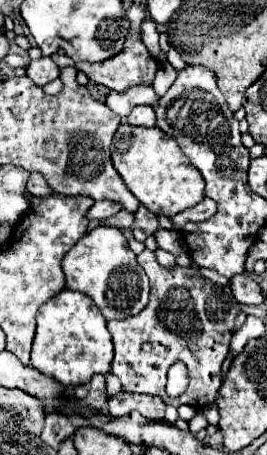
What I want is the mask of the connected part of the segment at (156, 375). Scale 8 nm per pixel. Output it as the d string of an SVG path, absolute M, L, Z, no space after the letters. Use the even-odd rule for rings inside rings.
M149 250L139 254L137 260L151 280L151 298L149 298L147 308L141 314L131 316L127 320L115 320L115 322L107 324L107 328L113 336L113 346L115 346L111 372L121 380L125 392L161 396L165 400L165 404L171 404L171 406L189 404L189 406L201 408L205 404L215 402L215 398L219 394L219 386L221 386L221 364L229 354L229 340L243 326L245 314L241 312L237 300L233 300L229 286L213 284L211 280L199 276L195 268L175 266L173 270L165 270L159 266L159 262L155 260L155 254ZM177 360L185 362L189 368L189 386L179 398L171 398L165 392L165 382L167 382L169 366Z

